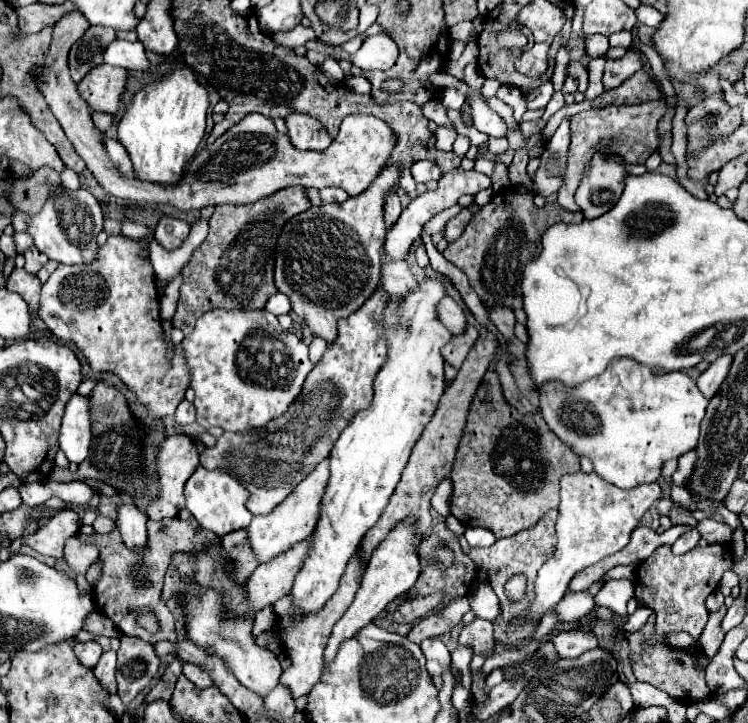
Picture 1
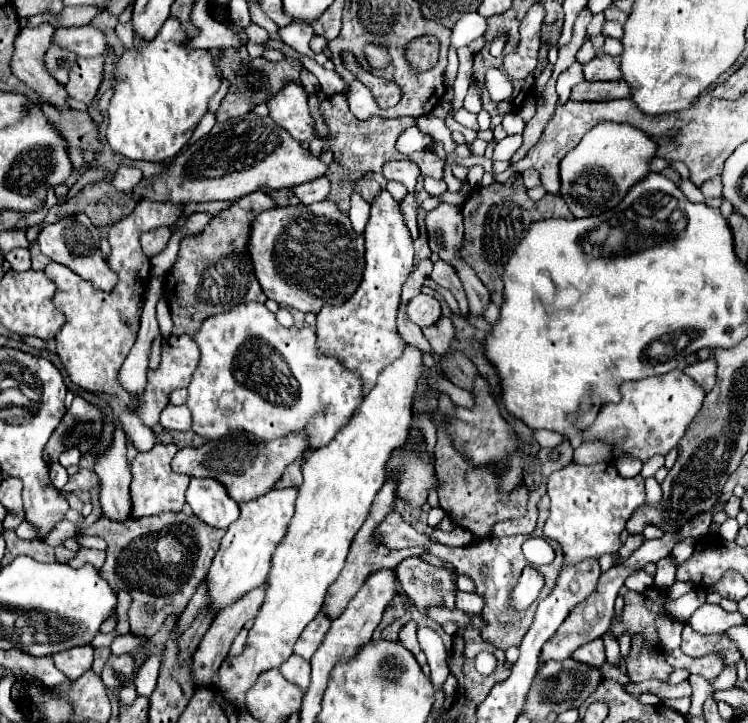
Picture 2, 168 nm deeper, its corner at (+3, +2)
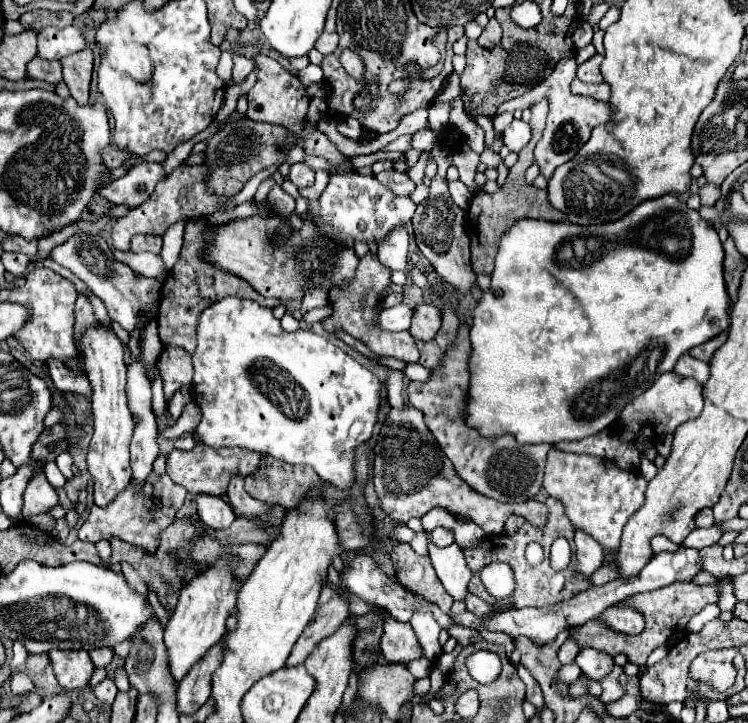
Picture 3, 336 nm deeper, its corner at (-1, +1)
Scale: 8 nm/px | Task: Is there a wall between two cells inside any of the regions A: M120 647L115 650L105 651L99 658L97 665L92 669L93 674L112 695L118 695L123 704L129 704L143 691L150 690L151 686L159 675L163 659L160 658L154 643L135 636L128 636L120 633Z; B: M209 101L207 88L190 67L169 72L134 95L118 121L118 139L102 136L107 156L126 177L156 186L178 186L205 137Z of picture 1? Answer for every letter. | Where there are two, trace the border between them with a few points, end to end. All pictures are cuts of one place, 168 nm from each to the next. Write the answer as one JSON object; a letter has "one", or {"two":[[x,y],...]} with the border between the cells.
{"A":{"two":[[116,652],[114,676],[118,694]]},"B":{"two":[[118,139],[131,161],[134,177]]}}

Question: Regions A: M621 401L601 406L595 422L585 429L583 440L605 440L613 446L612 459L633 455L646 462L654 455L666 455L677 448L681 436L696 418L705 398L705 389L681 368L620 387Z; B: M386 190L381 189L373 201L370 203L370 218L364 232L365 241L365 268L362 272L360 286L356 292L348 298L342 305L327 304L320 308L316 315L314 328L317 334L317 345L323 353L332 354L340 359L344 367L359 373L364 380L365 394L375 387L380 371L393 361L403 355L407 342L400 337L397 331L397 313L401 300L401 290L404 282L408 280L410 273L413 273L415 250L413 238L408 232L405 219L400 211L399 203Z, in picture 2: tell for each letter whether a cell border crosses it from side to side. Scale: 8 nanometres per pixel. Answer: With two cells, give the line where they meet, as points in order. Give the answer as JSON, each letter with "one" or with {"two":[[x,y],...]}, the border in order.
{"A":"one","B":"one"}

